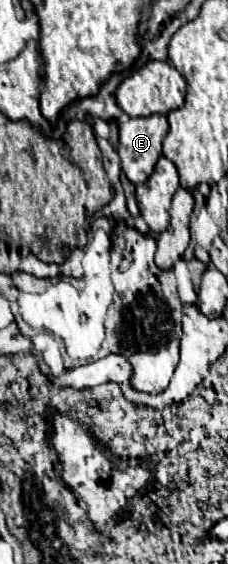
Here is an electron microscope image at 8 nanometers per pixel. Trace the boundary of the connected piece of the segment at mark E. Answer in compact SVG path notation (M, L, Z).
M166 116L130 118L120 124L118 154L122 160L122 172L132 184L142 184L154 172L158 158L162 156L162 140L168 132Z

